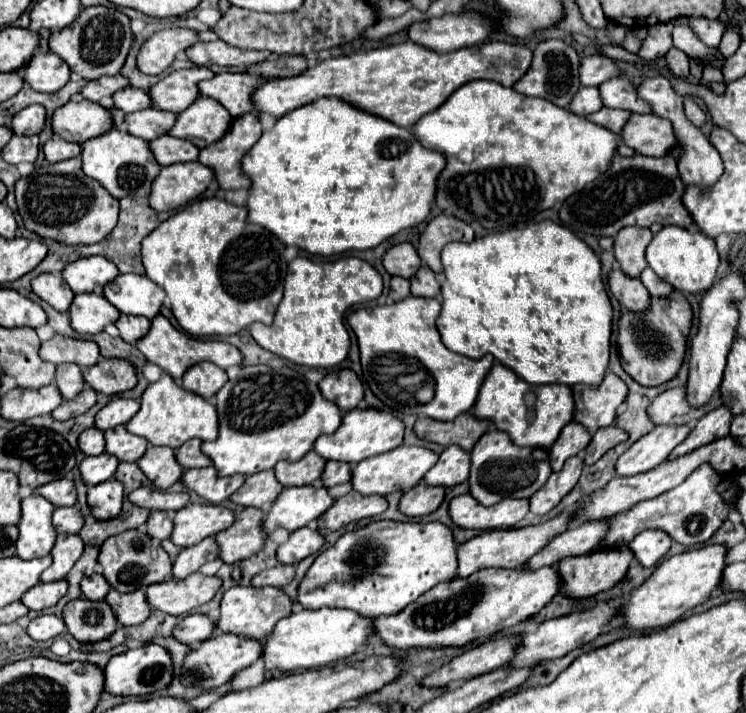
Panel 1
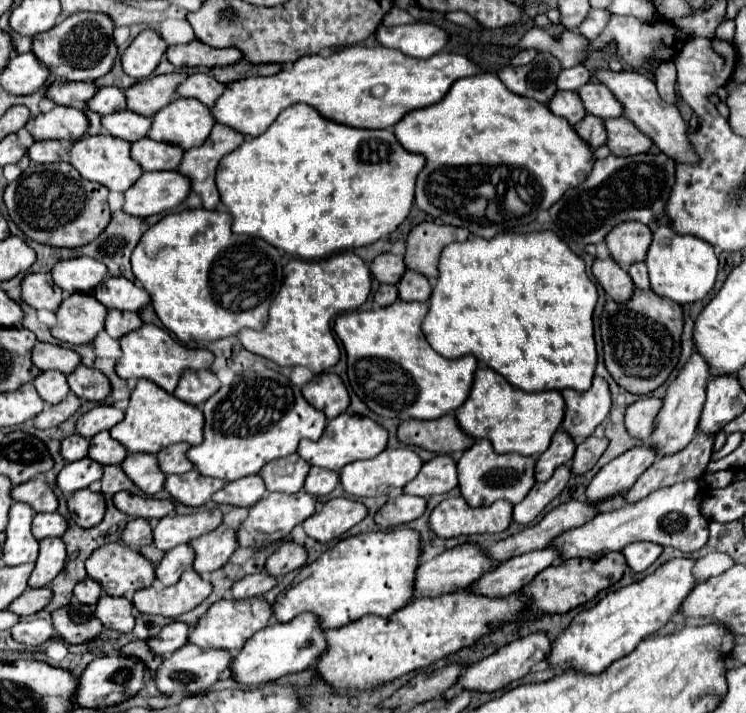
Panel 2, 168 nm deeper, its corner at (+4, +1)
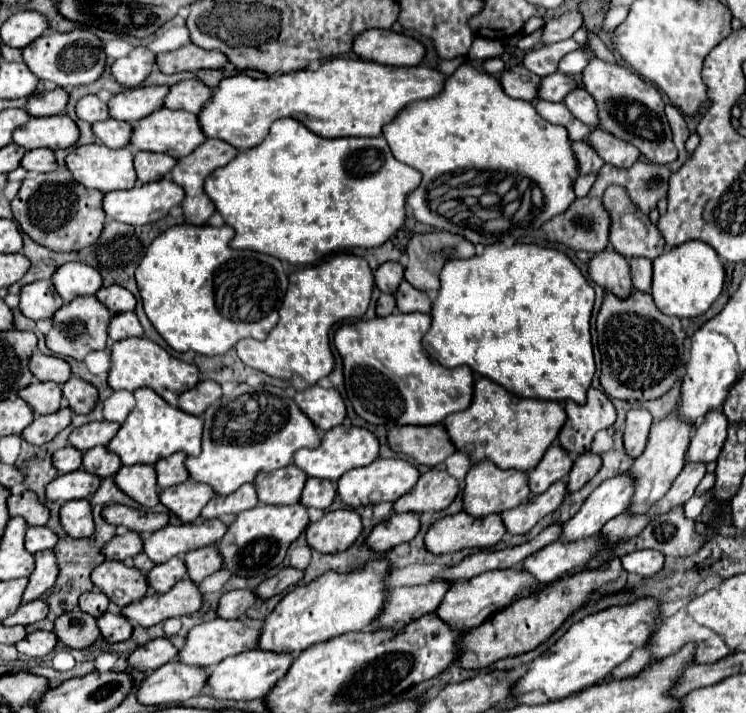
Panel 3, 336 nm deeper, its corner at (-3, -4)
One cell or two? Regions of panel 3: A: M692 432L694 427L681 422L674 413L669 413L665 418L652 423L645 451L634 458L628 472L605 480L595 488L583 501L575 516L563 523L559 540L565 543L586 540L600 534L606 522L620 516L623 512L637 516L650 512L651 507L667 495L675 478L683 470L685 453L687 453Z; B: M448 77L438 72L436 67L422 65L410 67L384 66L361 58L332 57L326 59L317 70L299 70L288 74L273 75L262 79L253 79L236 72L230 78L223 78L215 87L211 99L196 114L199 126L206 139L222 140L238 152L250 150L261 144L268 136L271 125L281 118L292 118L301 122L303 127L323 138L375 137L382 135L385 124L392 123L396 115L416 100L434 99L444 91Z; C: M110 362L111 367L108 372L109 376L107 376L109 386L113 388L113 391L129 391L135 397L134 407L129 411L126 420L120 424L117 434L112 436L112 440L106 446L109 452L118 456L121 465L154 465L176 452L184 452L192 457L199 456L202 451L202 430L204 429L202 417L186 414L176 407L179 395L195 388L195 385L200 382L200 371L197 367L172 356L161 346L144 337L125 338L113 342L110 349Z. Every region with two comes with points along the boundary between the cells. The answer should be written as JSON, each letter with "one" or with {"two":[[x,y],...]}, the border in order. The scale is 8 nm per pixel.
{"A":{"two":[[628,472],[627,475],[632,480],[633,491],[626,511]]},"B":"one","C":{"two":[[132,393],[139,387],[150,387],[175,407]]}}

